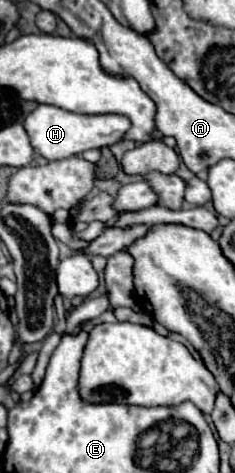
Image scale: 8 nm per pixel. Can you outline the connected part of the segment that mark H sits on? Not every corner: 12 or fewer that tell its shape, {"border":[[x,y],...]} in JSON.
{"border":[[38,105],[24,129],[56,161],[118,143],[122,115],[78,115]]}

